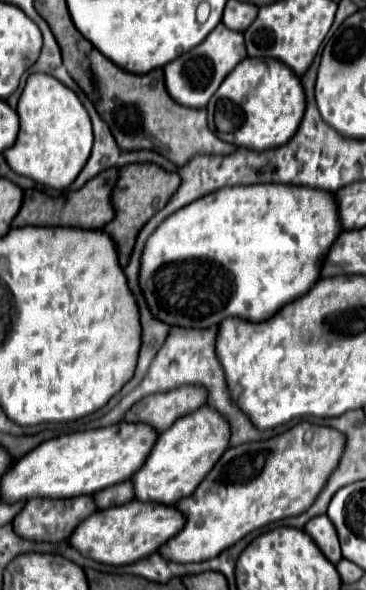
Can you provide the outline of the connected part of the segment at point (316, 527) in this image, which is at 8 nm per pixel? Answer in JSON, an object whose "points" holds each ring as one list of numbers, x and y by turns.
{"points":[[320,515,316,519,310,519,304,527,304,531,316,541,316,545,320,547,320,551,328,557,330,563,338,563,342,559,340,553,340,543,338,543,338,535,336,529,332,525,332,521,328,519,328,515]]}

